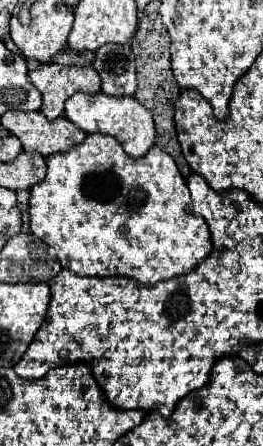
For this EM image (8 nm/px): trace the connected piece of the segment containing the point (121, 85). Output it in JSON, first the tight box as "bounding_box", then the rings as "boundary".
{"bounding_box":[95,44,137,96],"boundary":[[[105,44],[95,52],[95,70],[101,76],[101,90],[109,96],[131,96],[137,88],[135,54],[127,44]]]}

